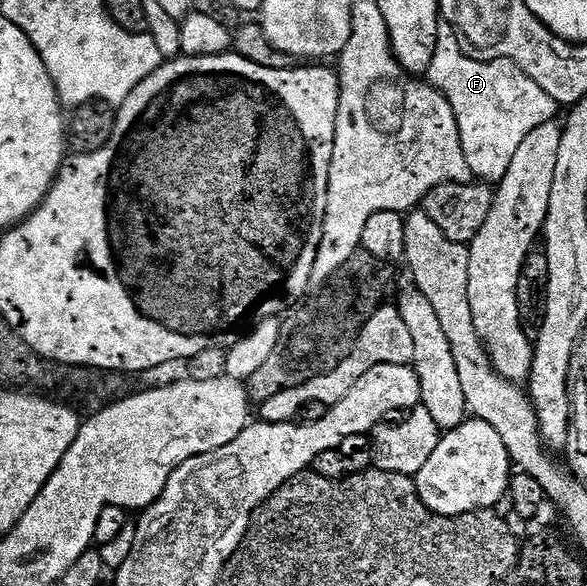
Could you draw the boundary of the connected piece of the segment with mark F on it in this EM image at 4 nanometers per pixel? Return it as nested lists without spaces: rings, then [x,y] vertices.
[[[446,22],[440,23],[429,80],[453,106],[466,167],[472,168],[479,175],[476,177],[484,181],[498,182],[509,170],[517,146],[525,142],[525,134],[554,117],[551,115],[557,108],[557,101],[515,61],[506,58],[478,60],[470,54],[475,55],[464,47],[455,29]]]

